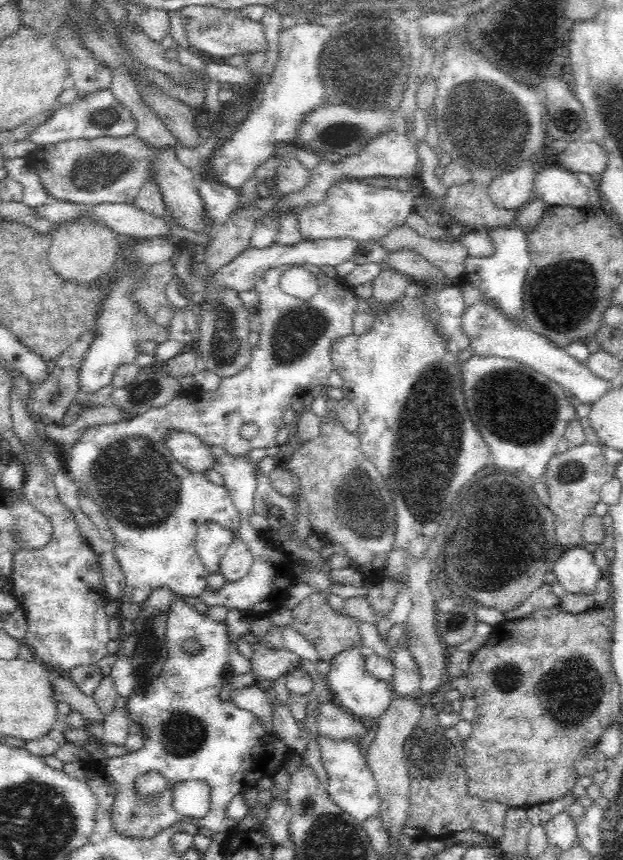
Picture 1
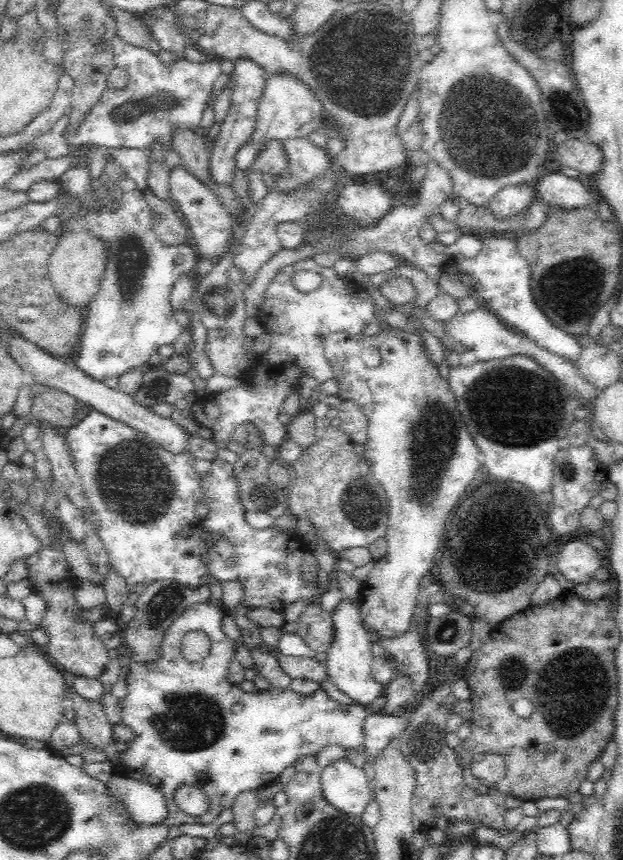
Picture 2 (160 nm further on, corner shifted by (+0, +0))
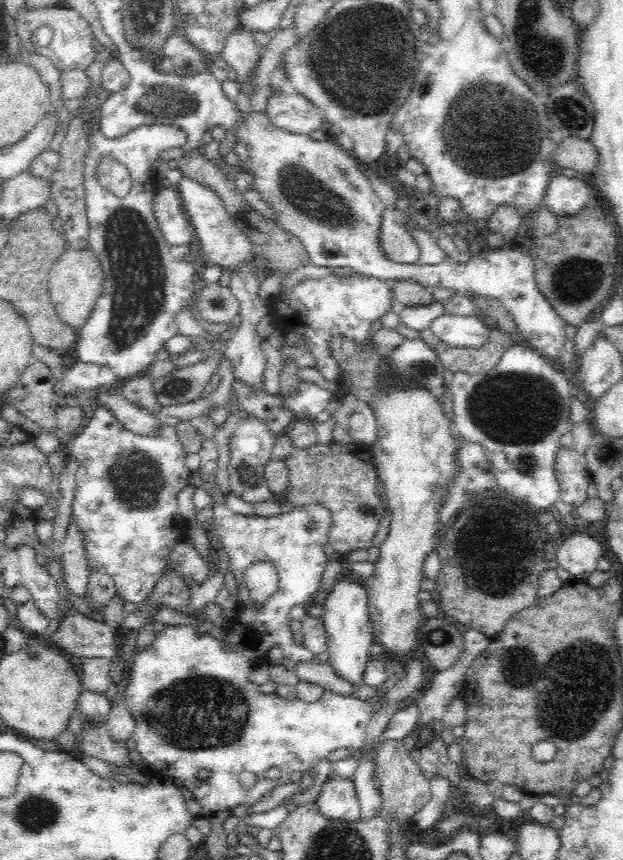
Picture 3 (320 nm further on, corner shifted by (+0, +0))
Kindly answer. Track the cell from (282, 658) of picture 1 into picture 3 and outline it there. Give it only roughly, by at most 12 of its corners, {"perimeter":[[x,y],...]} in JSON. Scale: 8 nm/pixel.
{"perimeter":[[317,658],[294,668],[302,681],[342,696],[358,691]]}

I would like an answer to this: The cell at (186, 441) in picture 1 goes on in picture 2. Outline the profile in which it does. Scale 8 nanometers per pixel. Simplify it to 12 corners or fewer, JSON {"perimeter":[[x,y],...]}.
{"perimeter":[[7,334],[29,382],[73,396],[144,439],[187,452],[176,421],[22,337]]}

